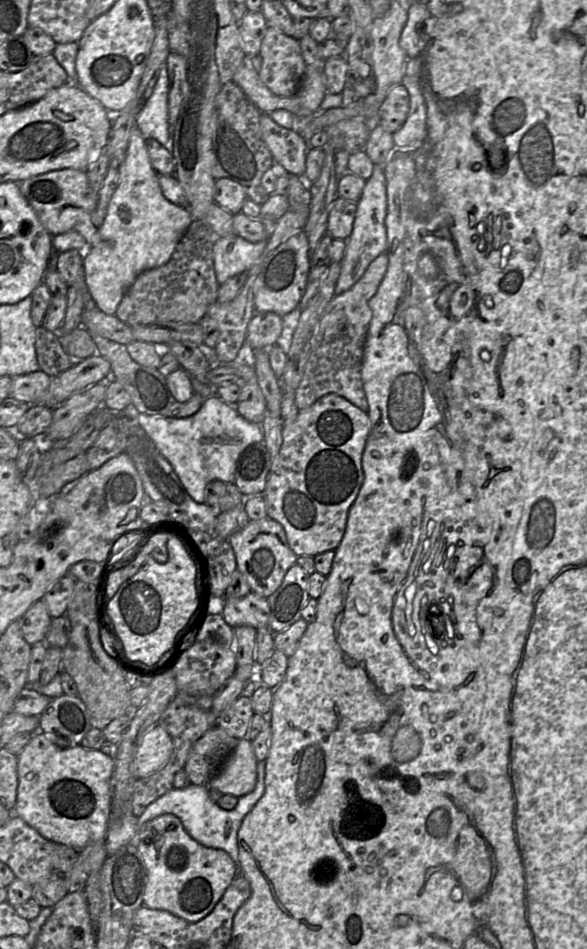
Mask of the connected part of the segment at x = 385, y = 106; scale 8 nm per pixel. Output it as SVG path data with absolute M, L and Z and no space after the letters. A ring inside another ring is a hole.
M402 84L394 86L378 109L377 121L384 130L394 133L405 123L410 109L410 96Z

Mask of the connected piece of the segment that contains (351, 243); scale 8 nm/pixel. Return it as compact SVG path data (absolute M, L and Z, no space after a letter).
M374 164L372 175L366 181L361 198L356 204L357 211L353 229L346 240L346 251L341 261L341 271L334 289L335 295L350 289L360 280L369 264L380 254L386 253L387 186L383 165Z

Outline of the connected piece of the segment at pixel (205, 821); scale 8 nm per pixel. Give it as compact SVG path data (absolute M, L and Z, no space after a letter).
M265 760L257 762L257 781L250 793L238 798L237 805L232 810L224 810L214 803L208 794L208 786L190 784L186 788L172 788L167 793L152 802L138 817L139 827L164 814L177 816L188 834L201 845L208 848L222 849L229 854L236 866L236 876L242 874L239 861L238 830L244 817L252 810L265 791Z

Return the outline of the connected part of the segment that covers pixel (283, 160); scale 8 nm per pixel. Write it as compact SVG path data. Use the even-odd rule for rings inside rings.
M268 113L259 119L262 139L272 154L274 164L289 174L303 177L306 170L308 142L296 131L278 125Z

